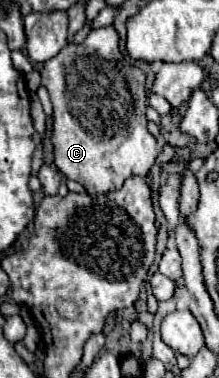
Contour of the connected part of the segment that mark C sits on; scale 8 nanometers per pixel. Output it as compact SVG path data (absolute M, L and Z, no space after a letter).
M114 26L92 28L82 44L70 42L58 56L40 68L42 86L48 90L54 106L54 126L50 142L54 146L54 164L68 178L86 186L90 196L120 190L132 176L146 176L160 152L154 136L146 128L146 74L132 66L120 52L120 36Z

